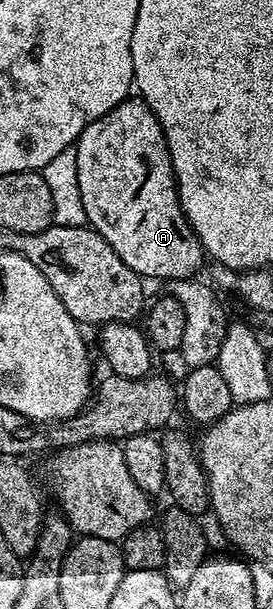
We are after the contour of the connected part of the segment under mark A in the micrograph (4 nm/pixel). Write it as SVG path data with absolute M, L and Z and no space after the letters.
M142 99L121 102L113 107L113 111L101 115L101 119L89 123L85 131L81 131L74 147L77 151L77 179L87 225L96 229L105 243L117 251L121 263L144 279L160 277L163 283L194 278L205 265L203 244L197 239L179 205L179 188L175 186L175 172L167 140L151 108Z

